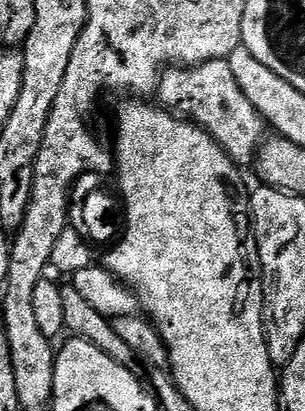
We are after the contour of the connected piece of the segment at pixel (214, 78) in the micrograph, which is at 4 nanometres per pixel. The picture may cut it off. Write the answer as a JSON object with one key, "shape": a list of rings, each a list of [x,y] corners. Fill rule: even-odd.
{"shape":[[[227,59],[211,60],[205,64],[172,66],[158,81],[159,103],[167,111],[187,118],[200,128],[205,128],[222,146],[222,150],[233,162],[241,166],[251,165],[256,153],[265,143],[266,125],[264,119],[254,110],[250,98],[242,94],[242,86],[234,79]]]}

